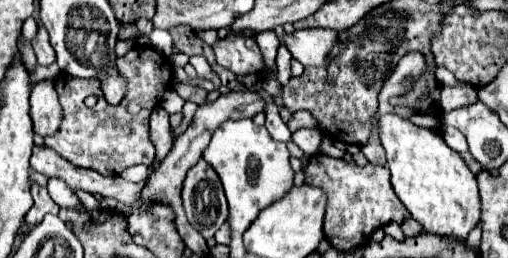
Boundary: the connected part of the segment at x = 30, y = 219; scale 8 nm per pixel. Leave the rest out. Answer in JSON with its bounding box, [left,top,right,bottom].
[26,186,58,226]

